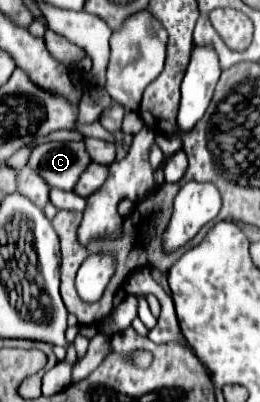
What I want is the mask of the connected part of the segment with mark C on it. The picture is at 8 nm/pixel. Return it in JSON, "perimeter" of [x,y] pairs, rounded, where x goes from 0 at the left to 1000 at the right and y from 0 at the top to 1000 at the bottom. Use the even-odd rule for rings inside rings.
{"perimeter":[[[185,353],[123,368],[108,413],[138,423],[192,468],[285,473],[300,438],[346,408],[315,353]]]}

